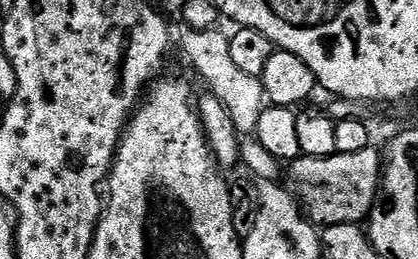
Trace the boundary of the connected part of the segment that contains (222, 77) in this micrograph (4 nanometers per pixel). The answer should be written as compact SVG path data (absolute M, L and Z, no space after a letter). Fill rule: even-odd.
M219 28L209 30L181 29L177 34L177 46L187 53L189 61L195 65L195 70L207 81L206 89L229 112L233 124L239 130L240 135L254 135L257 120L261 120L261 112L265 109L265 95L263 93L263 79L254 78L241 72L237 64L233 64L233 56L229 53L230 37L224 35Z

